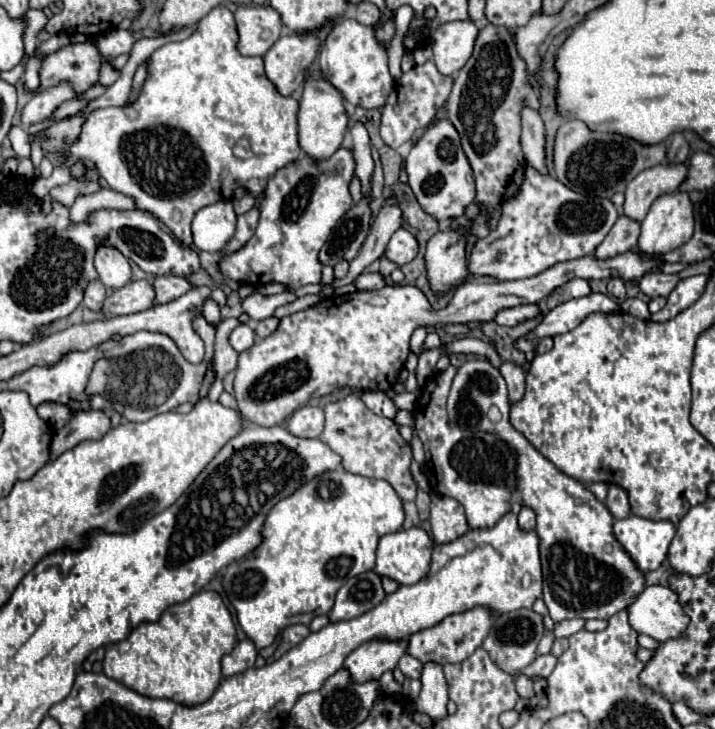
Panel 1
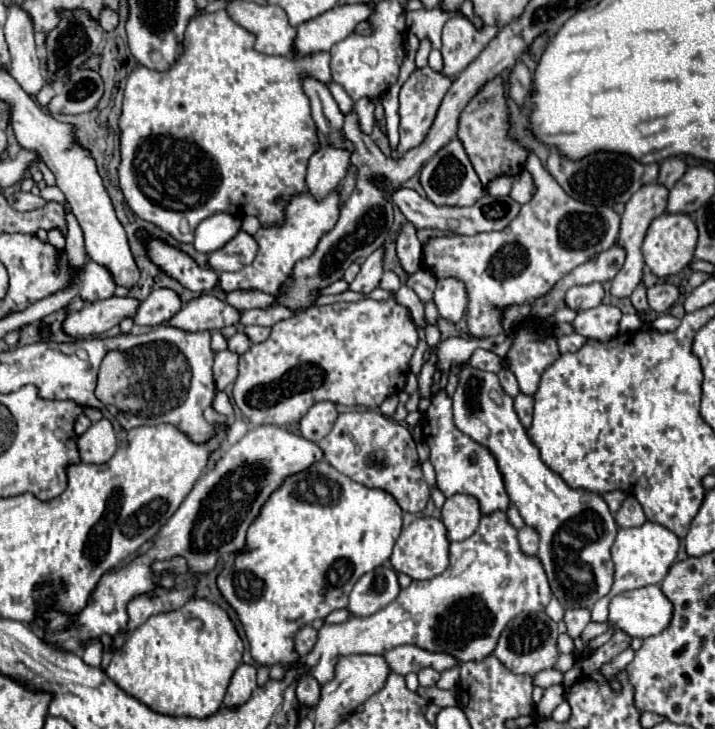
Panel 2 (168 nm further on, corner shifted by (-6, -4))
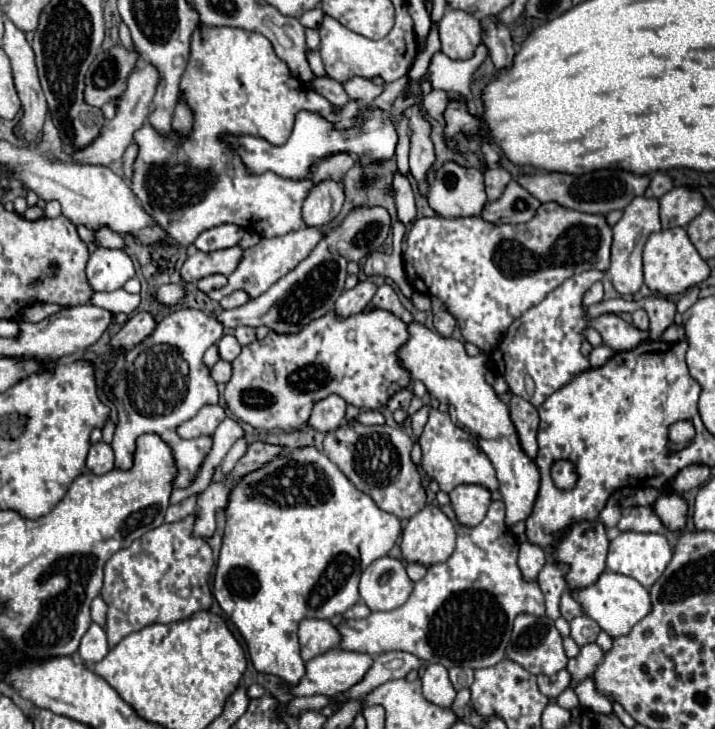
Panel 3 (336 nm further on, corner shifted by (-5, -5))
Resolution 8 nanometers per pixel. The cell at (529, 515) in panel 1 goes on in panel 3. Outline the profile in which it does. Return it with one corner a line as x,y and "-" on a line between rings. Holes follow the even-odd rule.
525,541
525,543
519,545
519,567
521,567
523,577
527,581
537,579
537,575
543,569
545,563
547,563
547,557
545,557
543,547
533,545
529,541

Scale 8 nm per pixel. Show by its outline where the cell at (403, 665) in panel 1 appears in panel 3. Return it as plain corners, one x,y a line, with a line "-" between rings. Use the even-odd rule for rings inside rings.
437,663
427,665
427,669
421,677
421,685
423,685
423,695
431,703
435,703
443,709
447,709
455,699
455,689
453,689
447,669
443,665
437,665

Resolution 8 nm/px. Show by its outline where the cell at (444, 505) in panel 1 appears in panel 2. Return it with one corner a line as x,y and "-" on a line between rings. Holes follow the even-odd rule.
454,494
446,498
442,508
442,522
448,528
448,540
458,542
470,538
480,522
480,504
470,494

